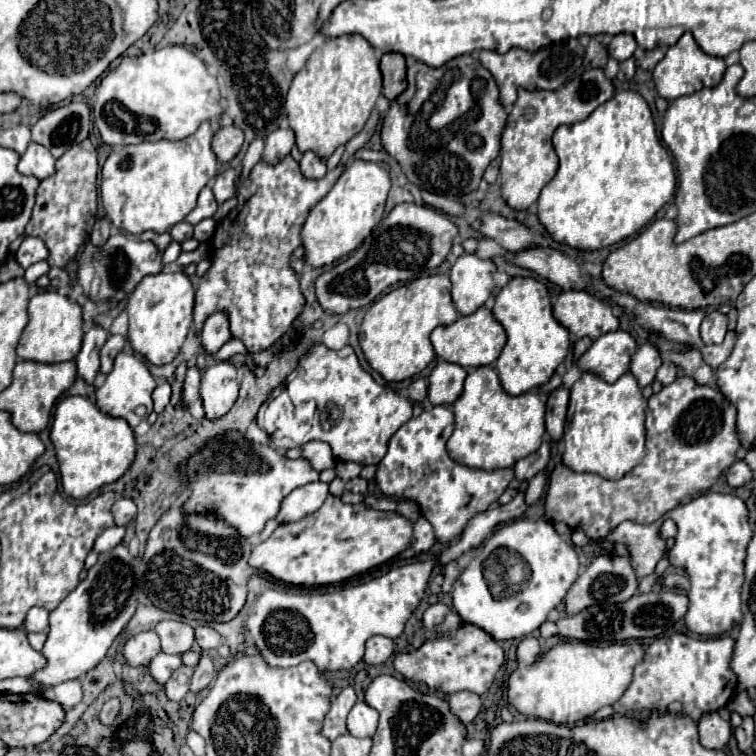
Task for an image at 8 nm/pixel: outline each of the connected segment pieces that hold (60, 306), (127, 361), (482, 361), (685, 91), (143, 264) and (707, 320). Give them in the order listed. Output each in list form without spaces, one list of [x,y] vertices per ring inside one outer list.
[[[54,289],[40,291],[30,299],[28,325],[22,331],[18,343],[18,357],[38,363],[62,363],[72,361],[82,347],[82,309],[78,303],[68,301]]]
[[[120,351],[114,359],[112,371],[106,375],[104,385],[96,389],[96,405],[100,411],[114,415],[114,417],[122,417],[128,421],[130,427],[136,427],[140,423],[140,417],[134,413],[134,409],[138,405],[146,405],[148,413],[152,413],[152,391],[154,389],[156,389],[156,379],[148,371],[146,363],[130,351]]]
[[[480,307],[472,315],[458,317],[452,325],[436,327],[430,335],[430,341],[440,359],[444,359],[448,363],[456,363],[464,369],[470,369],[470,367],[474,369],[480,365],[490,365],[498,359],[498,355],[506,343],[506,333],[504,333],[504,327],[492,317],[492,313],[486,307]]]
[[[686,31],[676,45],[672,45],[664,59],[654,67],[654,83],[656,83],[656,91],[660,97],[672,101],[678,99],[682,95],[692,95],[704,87],[716,87],[716,83],[720,83],[720,79],[724,77],[726,71],[726,63],[722,57],[712,57],[708,53],[704,53],[690,31]]]
[[[112,233],[108,243],[102,251],[94,249],[90,243],[84,247],[80,259],[78,259],[78,283],[82,285],[84,293],[92,301],[120,301],[128,293],[134,291],[134,287],[146,277],[162,271],[162,251],[152,241],[140,241],[122,233]]]
[[[710,311],[702,321],[700,333],[706,343],[722,343],[726,335],[726,315],[720,311]]]

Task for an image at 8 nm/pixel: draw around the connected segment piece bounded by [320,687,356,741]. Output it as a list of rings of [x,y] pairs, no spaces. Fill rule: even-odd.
[[[344,687],[340,691],[340,695],[332,701],[332,707],[324,719],[324,725],[320,729],[320,733],[328,739],[328,741],[334,741],[338,739],[340,735],[344,735],[348,729],[346,729],[346,717],[348,717],[348,711],[352,709],[352,705],[356,703],[356,693],[352,687]]]

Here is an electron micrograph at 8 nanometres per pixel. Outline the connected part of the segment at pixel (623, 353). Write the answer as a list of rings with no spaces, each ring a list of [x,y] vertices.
[[[610,331],[594,341],[594,345],[576,363],[582,371],[600,375],[606,383],[614,383],[628,373],[628,363],[636,353],[638,343],[628,331]]]

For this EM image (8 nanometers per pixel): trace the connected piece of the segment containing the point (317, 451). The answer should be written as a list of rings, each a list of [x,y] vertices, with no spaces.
[[[310,441],[310,443],[306,443],[304,447],[290,449],[290,451],[286,451],[286,457],[288,457],[288,459],[304,457],[304,459],[308,459],[308,461],[312,463],[312,467],[314,467],[316,471],[324,471],[324,469],[334,467],[332,451],[330,451],[328,443],[324,443],[324,441]]]

